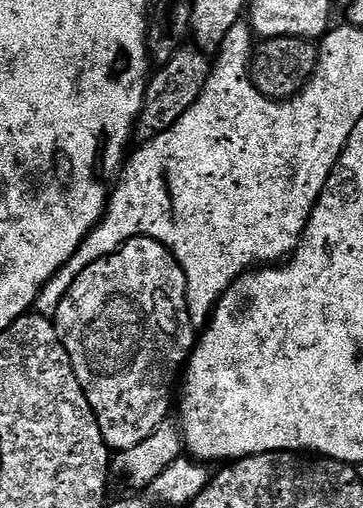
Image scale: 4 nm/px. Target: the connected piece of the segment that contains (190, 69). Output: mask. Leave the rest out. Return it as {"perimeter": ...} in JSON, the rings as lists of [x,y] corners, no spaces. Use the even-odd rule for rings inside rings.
{"perimeter":[[[196,45],[182,46],[181,50],[175,53],[175,57],[167,61],[167,65],[157,67],[155,74],[145,85],[143,109],[139,113],[135,128],[136,142],[143,144],[159,137],[159,133],[167,133],[167,129],[171,129],[171,125],[175,125],[175,121],[179,121],[179,117],[183,117],[183,113],[187,113],[187,109],[195,105],[195,101],[199,101],[209,80],[210,70],[210,56]]]}

